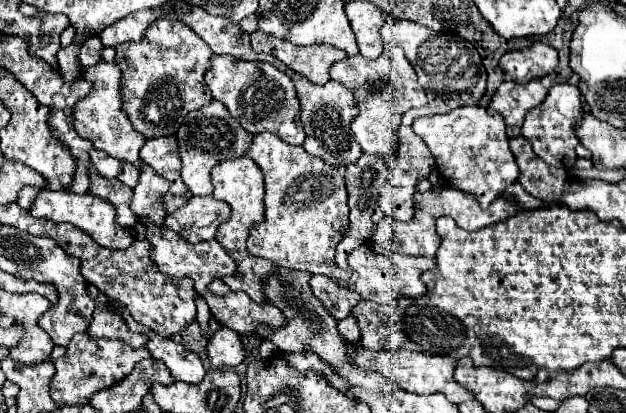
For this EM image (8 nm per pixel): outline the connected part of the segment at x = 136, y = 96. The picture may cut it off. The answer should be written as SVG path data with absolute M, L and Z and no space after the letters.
M175 19L157 21L155 25L151 25L151 29L147 29L143 41L139 41L139 43L117 45L115 63L123 71L121 91L123 91L123 99L125 99L125 111L129 115L129 121L133 123L135 131L143 133L145 139L175 135L187 113L199 109L201 105L211 103L213 97L211 97L211 93L207 93L207 85L203 81L203 77L211 65L209 61L211 61L211 49L207 49L207 45L203 41L199 41L199 37L195 37L195 33L187 25L183 25L181 21L175 21Z

